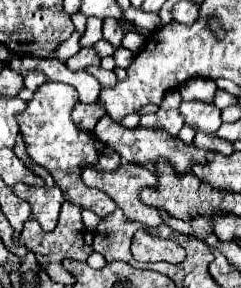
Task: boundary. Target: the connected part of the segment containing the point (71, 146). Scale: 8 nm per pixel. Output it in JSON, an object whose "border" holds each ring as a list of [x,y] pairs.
{"border":[[[46,81],[34,91],[34,97],[28,101],[24,113],[20,113],[16,121],[20,125],[20,133],[24,137],[30,159],[42,165],[54,177],[56,185],[64,193],[64,199],[74,205],[80,205],[82,209],[94,211],[98,217],[106,217],[116,209],[116,203],[102,191],[86,187],[84,181],[80,179],[82,165],[88,161],[96,161],[98,151],[94,149],[92,135],[78,129],[70,119],[76,101],[78,101],[78,93],[74,87],[58,81]]]}

